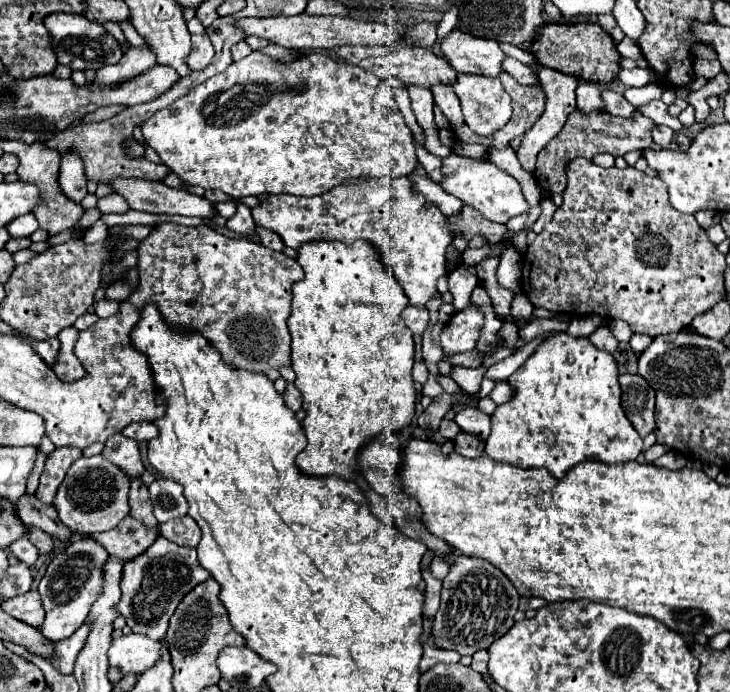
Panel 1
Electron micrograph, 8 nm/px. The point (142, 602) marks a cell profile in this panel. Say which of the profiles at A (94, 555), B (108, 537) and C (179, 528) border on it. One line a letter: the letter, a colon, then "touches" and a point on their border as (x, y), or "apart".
A: apart
B: touches (144, 550)
C: touches (175, 542)

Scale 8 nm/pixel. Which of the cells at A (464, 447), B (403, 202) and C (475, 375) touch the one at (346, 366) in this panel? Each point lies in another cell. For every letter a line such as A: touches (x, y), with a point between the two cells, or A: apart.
A: apart
B: touches (375, 250)
C: apart

